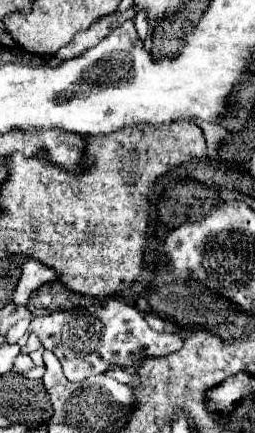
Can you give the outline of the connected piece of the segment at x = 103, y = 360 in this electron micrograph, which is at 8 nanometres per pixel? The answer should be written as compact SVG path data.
M115 298L107 302L99 302L89 308L73 308L73 310L53 312L49 316L33 318L28 332L17 344L20 347L26 345L30 334L37 334L43 348L51 350L59 358L65 378L69 382L81 382L87 380L89 376L103 374L111 364L129 368L145 358L163 358L181 350L183 346L183 338L179 334L151 330L137 308L119 302Z

